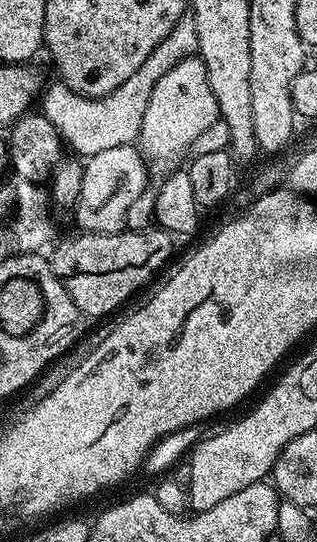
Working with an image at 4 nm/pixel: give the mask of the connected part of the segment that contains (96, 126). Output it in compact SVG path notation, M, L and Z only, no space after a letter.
M185 17L174 25L171 33L163 39L142 61L142 66L137 72L118 85L114 93L104 96L103 99L87 99L84 95L74 93L62 82L53 81L45 86L42 98L39 100L39 110L44 116L56 126L56 132L60 134L61 140L73 147L75 154L80 157L97 155L106 149L118 149L120 145L132 145L139 140L142 129L142 117L146 113L146 105L150 101L150 93L154 93L154 85L166 72L174 69L178 61L195 56L198 37L196 36L196 25L190 17Z

